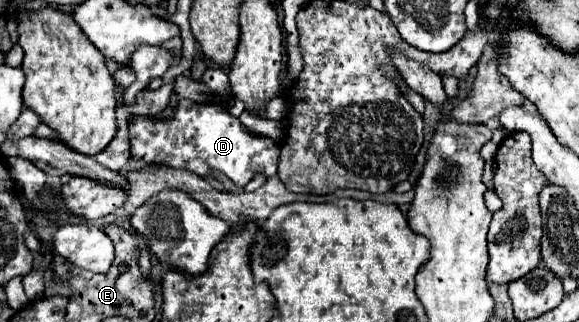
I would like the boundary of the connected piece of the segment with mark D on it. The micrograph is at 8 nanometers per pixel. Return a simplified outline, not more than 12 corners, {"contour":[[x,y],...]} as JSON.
{"contour":[[179,98],[173,118],[129,124],[133,164],[235,186],[275,176],[279,144],[249,134],[221,98]]}

